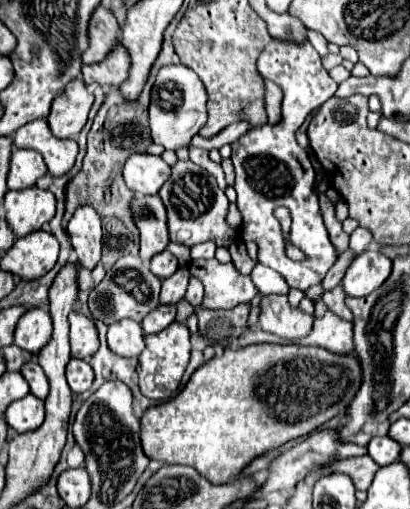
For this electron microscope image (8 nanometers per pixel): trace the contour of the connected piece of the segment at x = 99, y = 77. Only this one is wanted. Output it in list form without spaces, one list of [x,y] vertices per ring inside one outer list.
[[[118,42],[118,48],[106,56],[106,60],[98,64],[84,64],[82,66],[82,76],[86,84],[100,84],[100,86],[120,86],[130,70],[130,56],[122,42]]]

